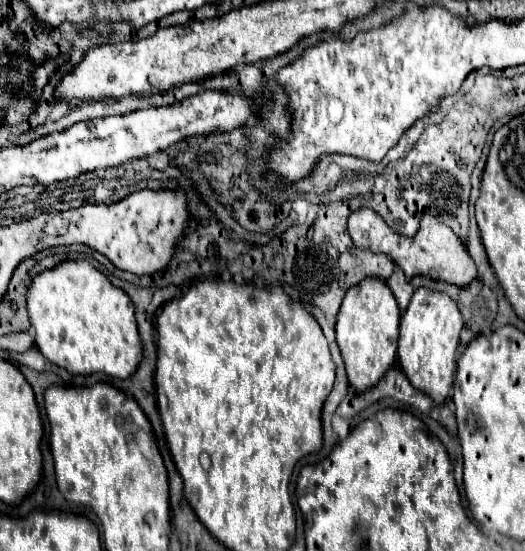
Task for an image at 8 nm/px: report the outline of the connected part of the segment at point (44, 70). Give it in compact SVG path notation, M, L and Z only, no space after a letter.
M58 59L58 61L48 61L48 63L40 65L40 67L36 67L36 69L34 69L34 81L36 81L36 85L38 85L38 87L44 87L44 83L46 83L48 77L50 77L50 73L52 73L60 63L62 63L62 61Z

